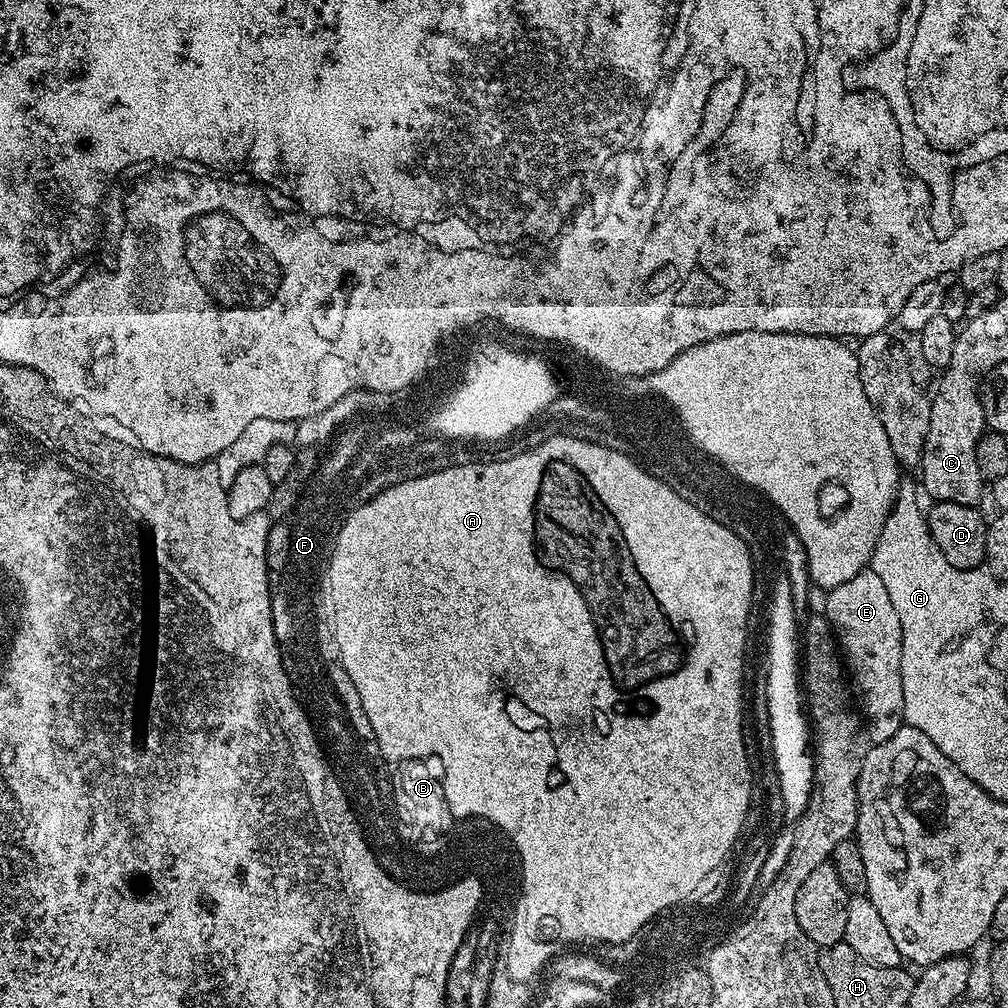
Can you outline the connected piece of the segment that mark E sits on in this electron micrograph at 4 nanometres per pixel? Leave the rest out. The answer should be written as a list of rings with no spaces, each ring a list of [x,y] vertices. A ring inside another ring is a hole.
[[[870,570],[859,572],[854,578],[850,578],[850,582],[842,582],[842,586],[829,588],[827,591],[824,615],[827,616],[828,624],[840,646],[846,672],[850,677],[850,688],[858,701],[863,727],[872,744],[881,744],[886,742],[886,738],[894,738],[894,734],[905,727],[902,702],[902,622],[894,611],[894,602],[890,602],[890,594],[882,583],[882,578],[878,578],[878,574]]]

